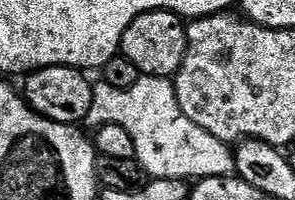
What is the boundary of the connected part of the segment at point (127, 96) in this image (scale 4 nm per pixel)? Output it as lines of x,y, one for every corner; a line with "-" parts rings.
140,76
133,88
124,90
100,81
93,92
93,104
89,108
86,125
98,128
105,124
121,124
121,128
133,136
134,159
142,164
152,179
198,180
235,173
232,147
205,132
205,128
193,124
193,120
181,112
172,79

